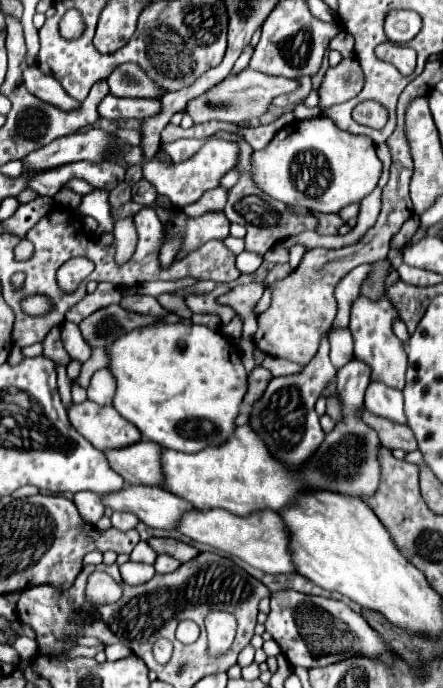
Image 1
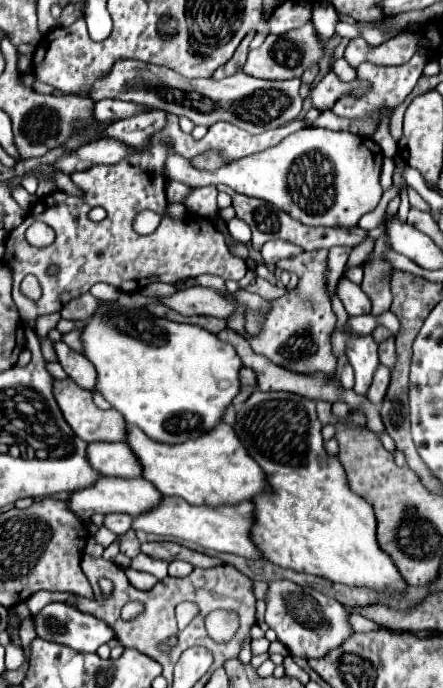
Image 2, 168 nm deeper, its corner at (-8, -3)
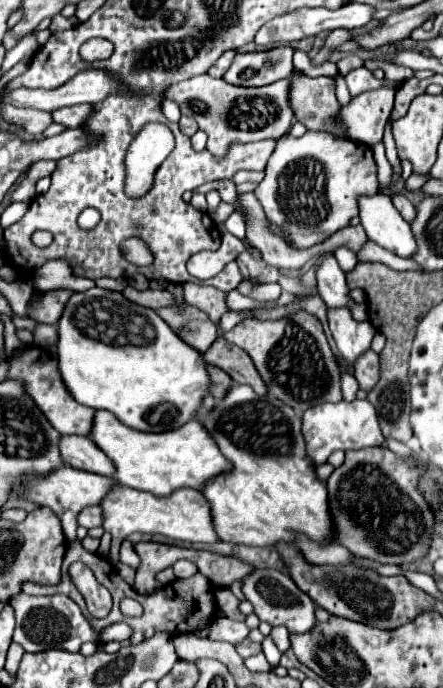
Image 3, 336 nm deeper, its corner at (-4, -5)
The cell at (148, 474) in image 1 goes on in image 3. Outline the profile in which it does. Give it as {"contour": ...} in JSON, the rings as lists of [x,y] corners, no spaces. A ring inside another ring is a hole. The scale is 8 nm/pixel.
{"contour":[[[76,435],[62,437],[60,453],[70,467],[112,477],[114,471],[112,461],[108,459],[108,455],[104,457],[104,451],[100,451],[100,447],[96,447],[88,437],[76,437]]]}

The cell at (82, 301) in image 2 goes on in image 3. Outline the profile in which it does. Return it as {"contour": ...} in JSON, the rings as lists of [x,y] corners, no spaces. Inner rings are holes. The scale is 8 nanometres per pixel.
{"contour":[[[56,289],[56,291],[48,291],[42,295],[42,299],[38,303],[34,303],[34,309],[28,311],[28,317],[40,321],[40,323],[50,323],[54,325],[56,319],[60,319],[60,315],[64,313],[64,303],[72,297],[74,291],[70,289]]]}

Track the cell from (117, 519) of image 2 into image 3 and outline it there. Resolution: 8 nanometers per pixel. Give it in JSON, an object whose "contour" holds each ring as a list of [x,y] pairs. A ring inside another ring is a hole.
{"contour":[[[86,507],[80,513],[80,525],[90,529],[90,527],[102,527],[104,525],[104,513],[100,511],[100,507]]]}

